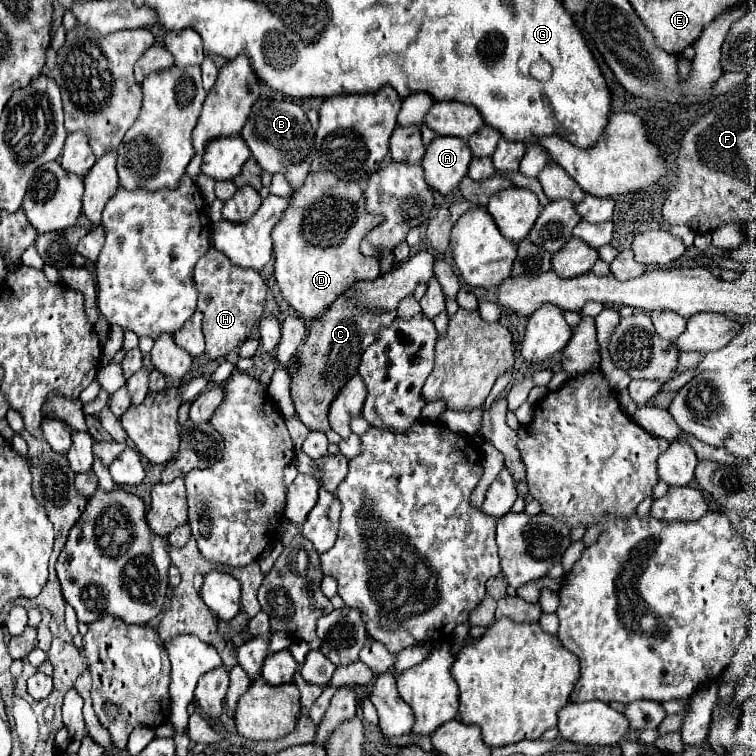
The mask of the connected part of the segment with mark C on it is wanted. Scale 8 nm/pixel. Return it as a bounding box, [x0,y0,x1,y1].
[291,295,397,431]

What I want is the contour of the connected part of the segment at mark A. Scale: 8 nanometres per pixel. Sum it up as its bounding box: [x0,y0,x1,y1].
[421,137,473,195]

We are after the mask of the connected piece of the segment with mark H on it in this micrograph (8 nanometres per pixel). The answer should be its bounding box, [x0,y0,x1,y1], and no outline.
[195,247,267,359]

